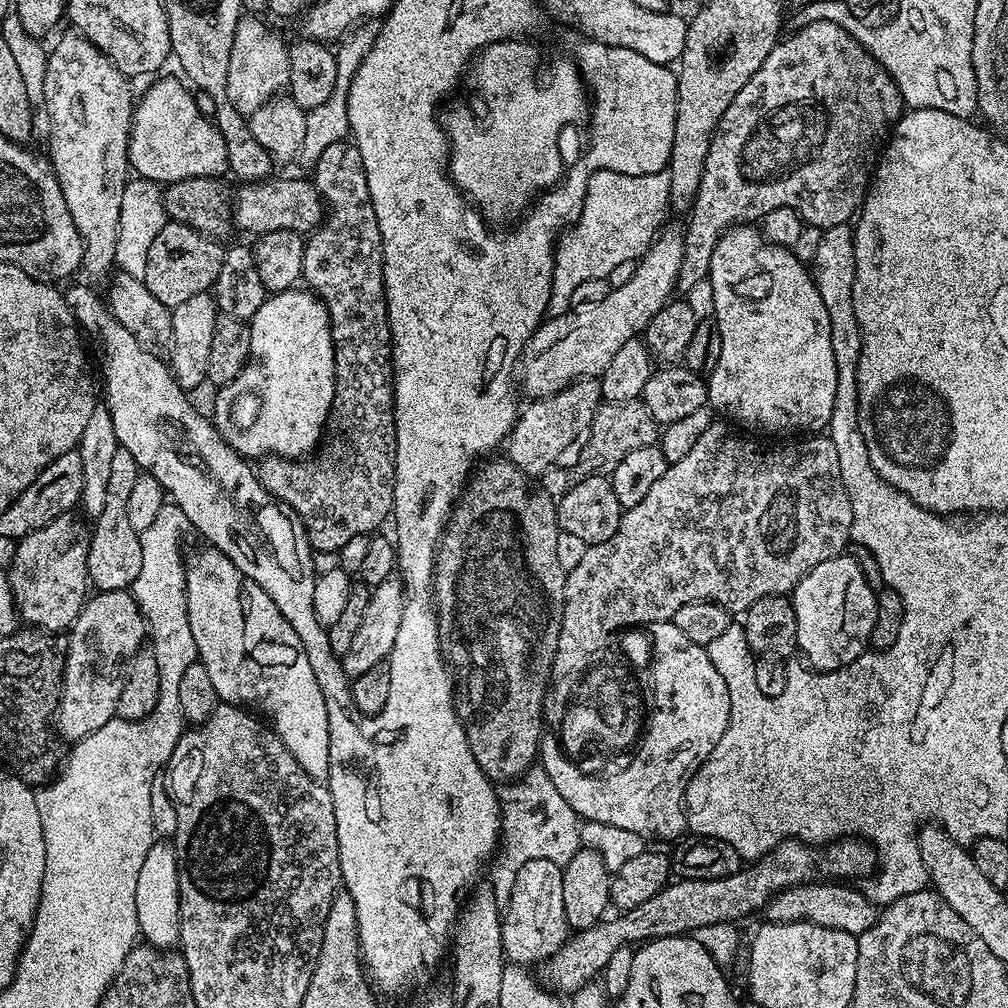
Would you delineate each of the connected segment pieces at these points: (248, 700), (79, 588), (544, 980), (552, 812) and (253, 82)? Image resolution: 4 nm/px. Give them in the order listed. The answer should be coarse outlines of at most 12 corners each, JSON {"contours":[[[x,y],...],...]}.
{"contours":[[[211,546],[187,553],[190,634],[223,703],[315,780],[330,730],[306,646]],[[79,515],[16,541],[6,575],[19,619],[71,629],[90,592]],[[795,838],[726,878],[677,879],[569,935],[539,983],[573,994],[614,950],[732,924],[791,884],[856,882],[863,838]],[[543,768],[498,792],[501,843],[490,864],[505,908],[517,874],[546,858],[564,867],[580,819]],[[248,14],[226,91],[247,117],[288,87],[289,45]]]}

